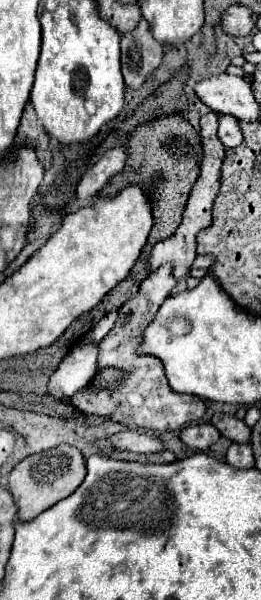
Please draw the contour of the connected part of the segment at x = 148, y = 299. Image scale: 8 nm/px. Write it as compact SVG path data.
M162 265L160 269L156 269L156 273L150 273L140 283L140 291L136 293L136 297L132 297L130 301L126 301L120 307L120 317L118 317L114 329L100 341L96 375L104 367L118 367L122 373L128 373L128 375L124 375L124 381L114 391L106 391L106 389L78 391L70 399L70 403L74 403L76 409L80 409L86 415L100 415L100 417L108 417L112 421L120 421L120 423L128 425L130 429L150 429L150 431L158 431L158 433L182 429L188 423L202 419L202 415L206 413L204 399L200 399L196 395L180 395L180 393L172 391L166 381L162 363L156 361L154 357L136 355L136 347L142 339L144 327L148 327L148 323L154 319L156 311L160 309L164 299L170 295L174 285L176 285L176 277L172 275L172 265Z

